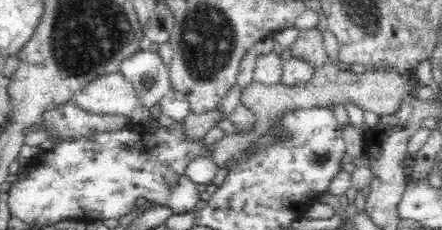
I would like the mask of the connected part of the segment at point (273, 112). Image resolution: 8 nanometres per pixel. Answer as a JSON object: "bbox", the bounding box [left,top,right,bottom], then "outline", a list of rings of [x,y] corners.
{"bbox":[210,61,420,167],"outline":[[[331,61],[316,68],[308,83],[298,86],[287,87],[280,83],[265,85],[254,80],[240,91],[239,103],[245,105],[256,116],[255,129],[249,133],[226,134],[221,141],[218,141],[212,147],[210,157],[218,167],[223,167],[234,155],[238,155],[247,149],[252,142],[256,142],[260,137],[266,135],[271,126],[278,120],[278,117],[284,113],[290,113],[293,117],[302,109],[330,108],[332,105],[346,107],[350,104],[359,107],[364,112],[371,111],[378,116],[383,116],[395,112],[404,97],[415,93],[418,87],[420,85],[415,75],[402,76],[394,70],[387,70],[383,73],[368,71],[364,75],[356,75],[347,70],[341,71]]]}

